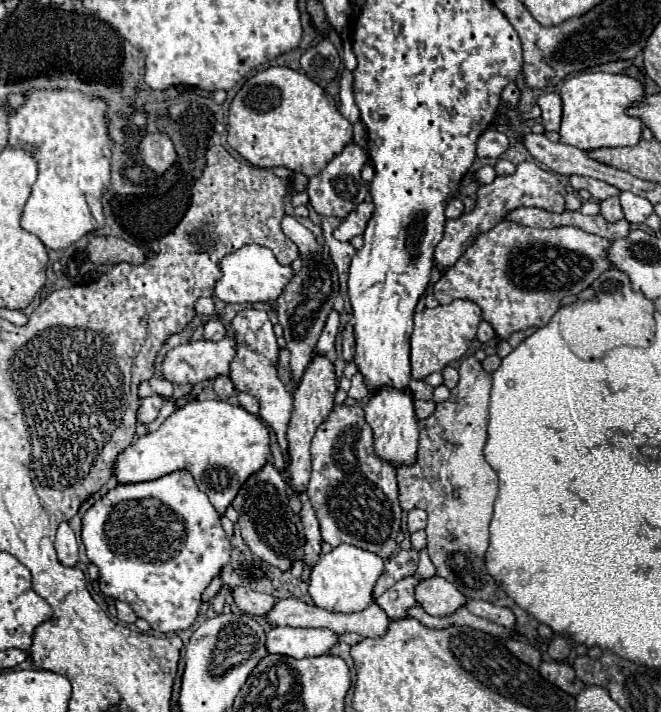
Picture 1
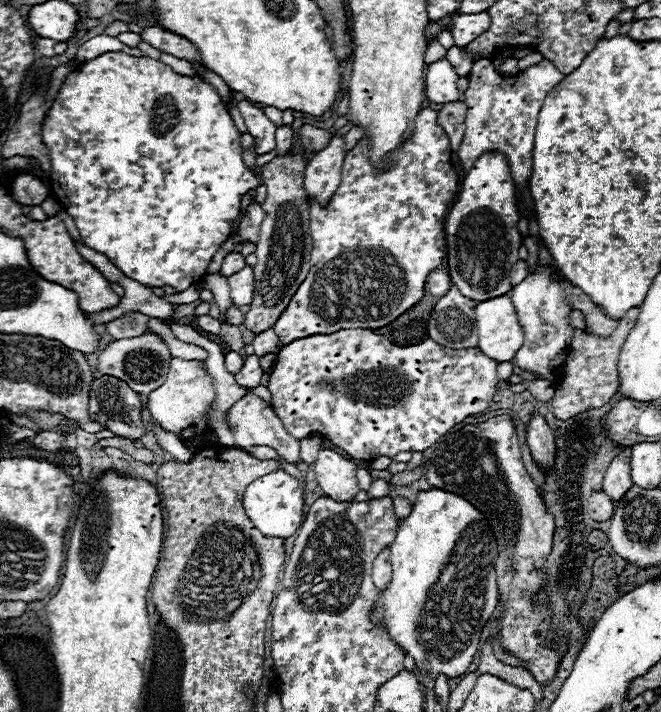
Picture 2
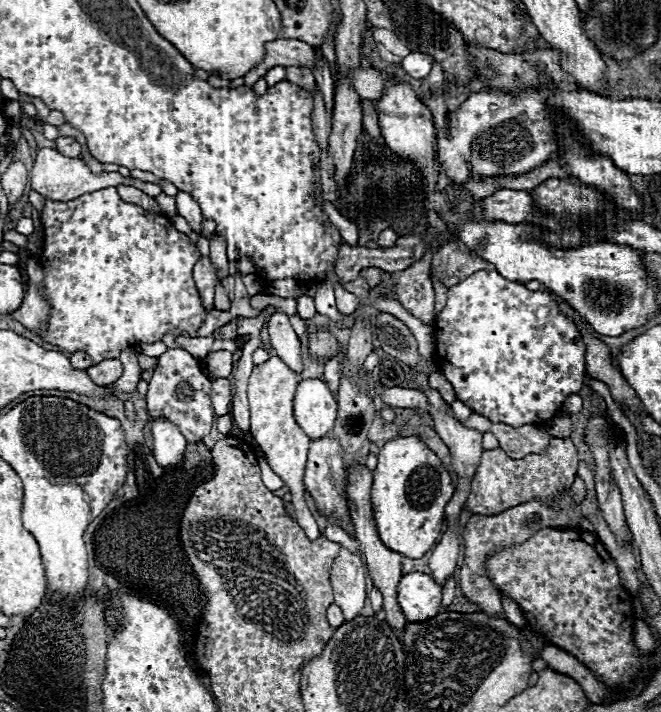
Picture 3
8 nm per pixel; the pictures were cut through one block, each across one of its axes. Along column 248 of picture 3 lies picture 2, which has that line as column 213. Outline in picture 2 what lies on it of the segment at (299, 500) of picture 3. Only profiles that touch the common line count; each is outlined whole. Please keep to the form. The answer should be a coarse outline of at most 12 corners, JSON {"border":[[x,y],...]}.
{"border":[[172,358],[148,394],[164,430],[188,440],[210,431],[213,379],[202,362]]}

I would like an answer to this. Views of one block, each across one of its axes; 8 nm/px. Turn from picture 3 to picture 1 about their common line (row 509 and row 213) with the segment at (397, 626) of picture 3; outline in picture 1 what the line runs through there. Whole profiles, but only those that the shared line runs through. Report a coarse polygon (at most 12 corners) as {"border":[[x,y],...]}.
{"border":[[362,202],[352,210],[334,236],[352,240],[362,236],[374,204]]}

